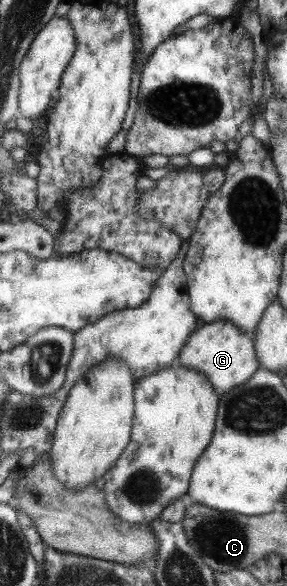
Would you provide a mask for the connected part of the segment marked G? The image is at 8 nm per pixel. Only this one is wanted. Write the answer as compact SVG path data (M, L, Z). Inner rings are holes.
M230 321L203 323L185 342L175 363L206 375L220 396L235 386L244 384L258 370L253 334L240 330Z

